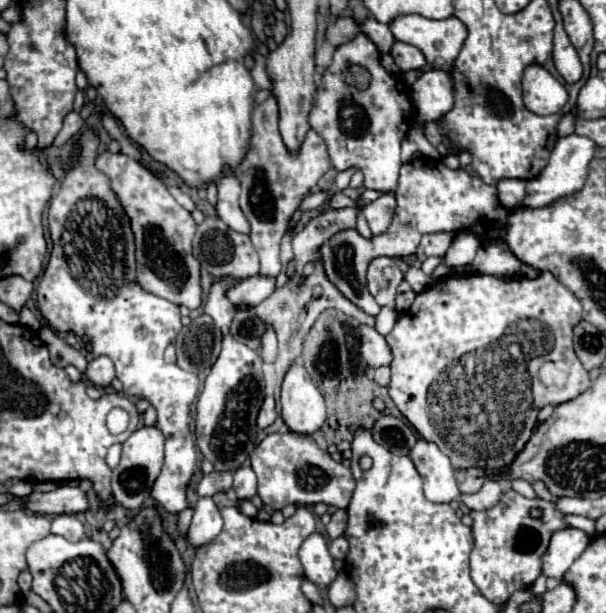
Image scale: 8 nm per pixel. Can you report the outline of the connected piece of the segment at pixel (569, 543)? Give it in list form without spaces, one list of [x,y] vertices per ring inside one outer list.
[[[562,529],[556,531],[550,539],[548,551],[542,557],[542,575],[552,579],[562,579],[570,565],[582,555],[588,547],[588,535],[580,529]]]

